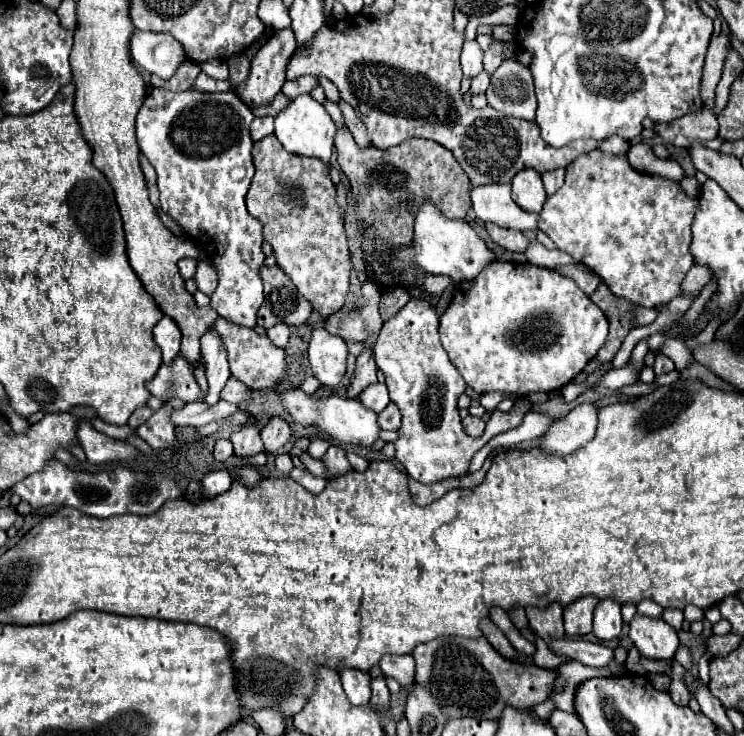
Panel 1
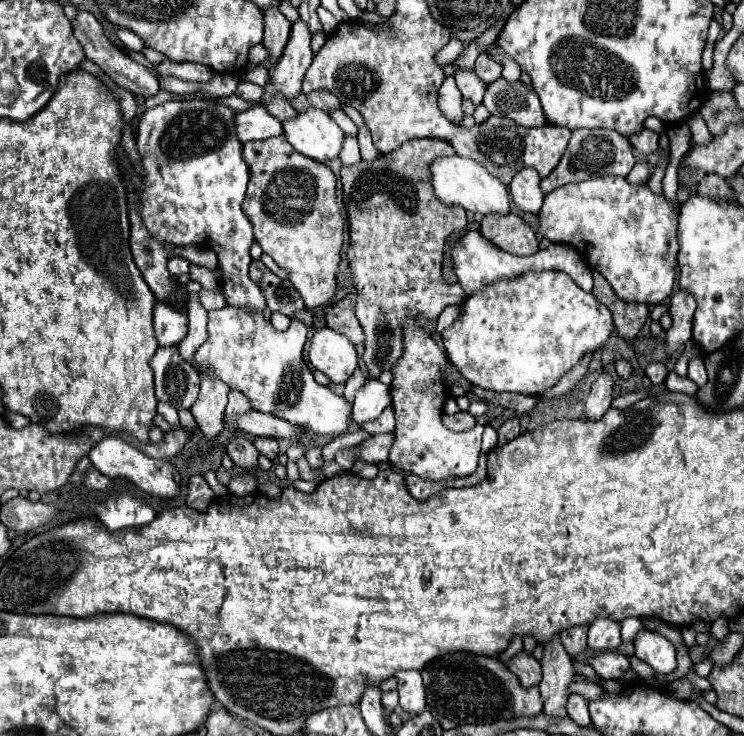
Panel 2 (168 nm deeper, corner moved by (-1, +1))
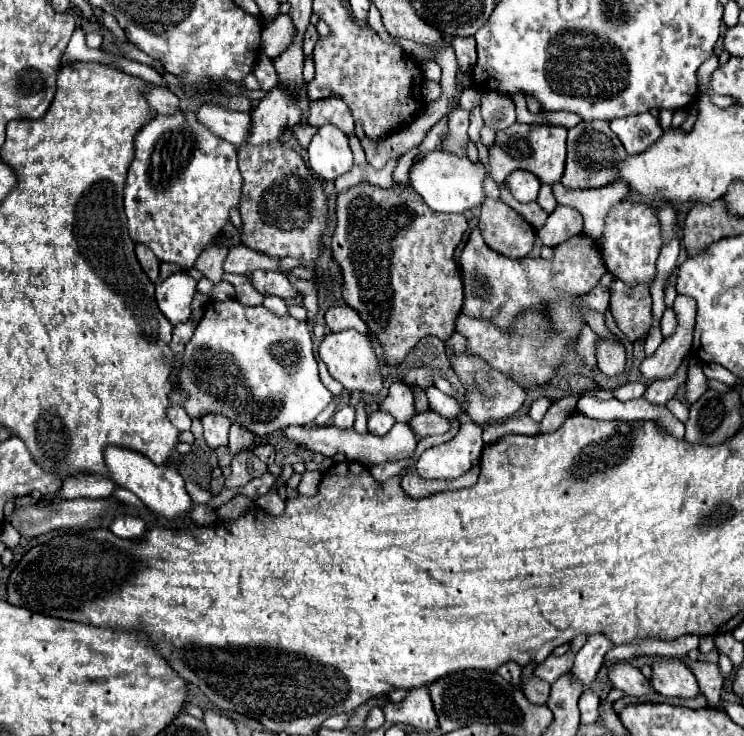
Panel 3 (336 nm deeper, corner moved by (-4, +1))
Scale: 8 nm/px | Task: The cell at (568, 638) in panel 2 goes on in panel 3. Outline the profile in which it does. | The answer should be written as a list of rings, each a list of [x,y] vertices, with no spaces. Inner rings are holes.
[[[586,635],[574,637],[574,639],[570,641],[570,649],[568,649],[566,655],[562,655],[562,657],[548,657],[544,663],[540,663],[540,665],[536,667],[534,673],[536,673],[540,679],[544,679],[544,681],[554,683],[562,673],[566,673],[566,671],[572,669],[572,661],[574,661],[576,653],[580,651],[580,647],[584,645],[584,641],[586,641]]]

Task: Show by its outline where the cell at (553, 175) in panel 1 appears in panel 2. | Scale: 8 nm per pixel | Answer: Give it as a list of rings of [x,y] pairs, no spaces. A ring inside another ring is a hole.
[[[575,129],[571,133],[567,153],[563,153],[553,173],[541,181],[541,189],[547,195],[557,187],[563,187],[567,183],[579,183],[591,177],[607,177],[607,175],[627,177],[633,165],[635,165],[633,147],[629,147],[629,141],[625,135],[609,129]]]

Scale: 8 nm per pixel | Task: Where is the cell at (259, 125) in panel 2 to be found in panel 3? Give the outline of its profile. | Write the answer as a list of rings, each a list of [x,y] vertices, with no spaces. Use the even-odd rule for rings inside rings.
[[[202,105],[198,119],[208,125],[212,133],[236,147],[246,143],[252,129],[252,113],[232,113],[232,109],[220,109],[220,105]]]

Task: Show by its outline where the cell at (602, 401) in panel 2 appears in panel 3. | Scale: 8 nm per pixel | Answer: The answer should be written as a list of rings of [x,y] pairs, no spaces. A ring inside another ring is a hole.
[[[600,339],[598,349],[596,349],[596,359],[598,359],[598,369],[606,377],[616,377],[624,371],[626,365],[626,353],[620,343],[614,343],[612,339],[604,341]]]

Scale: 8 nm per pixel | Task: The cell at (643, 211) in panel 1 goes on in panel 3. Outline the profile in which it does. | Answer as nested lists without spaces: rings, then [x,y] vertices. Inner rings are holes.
[[[618,201],[604,219],[604,231],[600,237],[602,259],[606,269],[626,285],[652,285],[656,277],[656,261],[662,249],[662,227],[658,211],[642,201]]]

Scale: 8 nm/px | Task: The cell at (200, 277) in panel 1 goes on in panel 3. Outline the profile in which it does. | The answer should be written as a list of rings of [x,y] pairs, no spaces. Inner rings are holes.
[[[212,243],[208,245],[208,249],[204,249],[204,253],[200,253],[198,261],[196,261],[196,269],[204,273],[206,279],[210,279],[212,283],[220,283],[222,281],[222,275],[224,275],[224,269],[222,269],[222,263],[228,255],[228,247],[222,245],[222,243]]]

